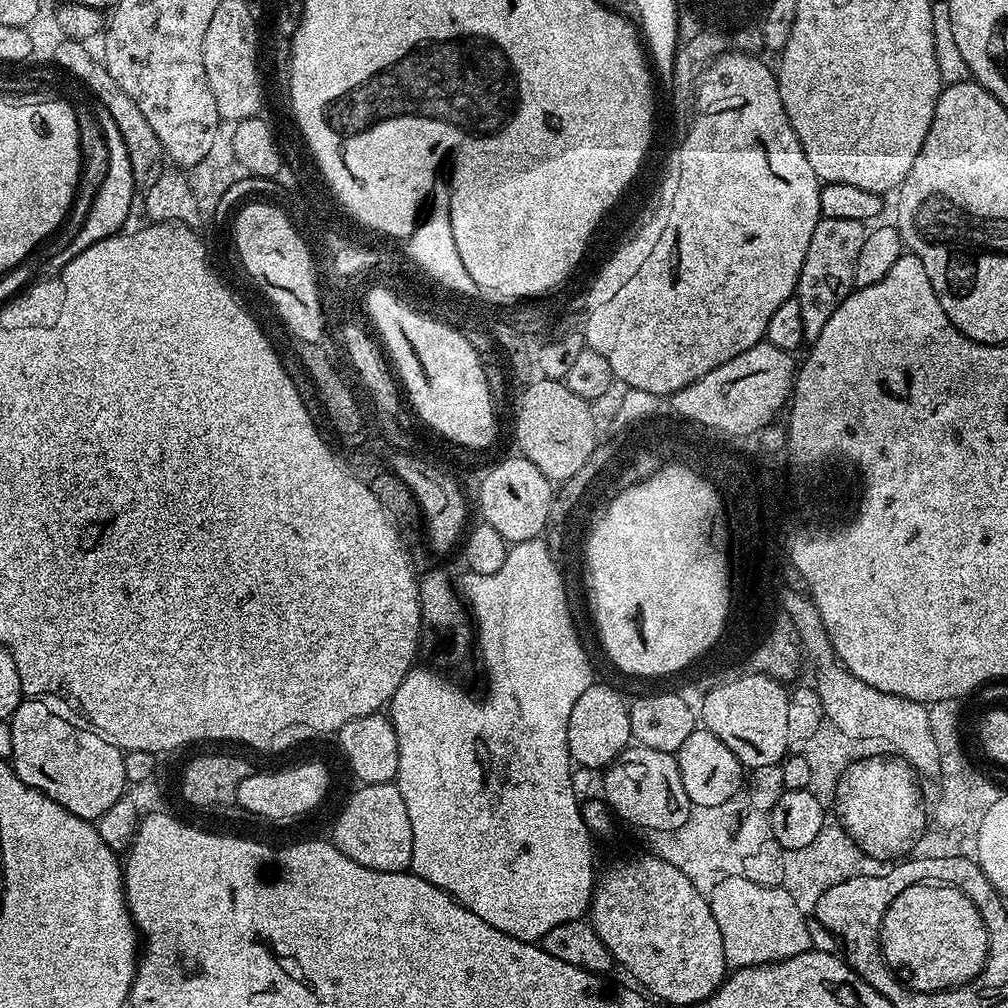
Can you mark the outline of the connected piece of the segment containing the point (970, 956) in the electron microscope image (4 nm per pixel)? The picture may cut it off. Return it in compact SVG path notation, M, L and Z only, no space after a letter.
M945 884L910 886L910 890L902 890L902 894L898 894L898 898L894 898L894 902L890 902L890 910L886 910L886 914L882 918L880 955L883 956L884 963L892 971L892 975L908 988L919 992L947 992L950 988L959 988L982 972L985 962L988 961L988 935L986 934L986 926L982 922L982 914L978 914L978 906L974 906L974 902L970 902L970 898L966 898L966 894L962 894L959 888L948 888Z

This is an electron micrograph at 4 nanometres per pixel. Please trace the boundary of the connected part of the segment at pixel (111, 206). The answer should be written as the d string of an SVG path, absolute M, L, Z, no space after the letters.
M96 104L94 111L100 133L104 135L106 150L108 151L106 178L90 206L90 214L85 216L83 232L80 232L80 236L76 236L74 240L71 240L69 249L47 265L44 276L48 278L59 277L60 273L64 271L64 267L74 258L78 258L78 254L82 254L82 250L94 246L94 242L102 242L106 238L117 235L127 225L124 223L127 222L128 215L132 212L132 195L138 191L138 185L130 166L130 158L126 154L126 142L122 142L122 134L118 134L118 125L115 124L114 118L110 118L110 110L106 110L106 106Z

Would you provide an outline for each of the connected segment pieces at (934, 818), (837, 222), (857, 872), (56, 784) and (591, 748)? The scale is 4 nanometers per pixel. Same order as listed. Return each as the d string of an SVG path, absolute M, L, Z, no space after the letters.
M958 772L954 782L925 783L922 791L926 805L926 827L916 843L915 855L922 858L972 856L976 850L982 818L988 807L996 801L998 789L972 772Z
M821 218L818 226L814 226L810 250L806 250L806 262L802 262L802 274L796 283L794 297L802 310L805 341L816 340L818 334L822 334L822 326L830 322L830 314L834 314L856 288L854 262L858 262L858 250L862 250L865 235L865 225L850 218Z
M826 820L810 845L798 847L794 854L786 856L782 877L786 878L786 884L782 888L792 896L798 910L805 916L810 916L815 913L817 902L821 898L820 892L830 890L831 887L856 877L881 877L887 869L885 861L867 856L845 834L844 828L838 822Z
M24 699L10 717L11 724L10 763L18 778L22 778L26 786L38 789L70 810L70 814L96 822L125 795L128 779L124 756L116 756L104 740L96 740L96 736L88 736L88 732L68 728L68 724L64 724L64 720L56 720L44 704L28 704Z
M593 682L577 695L566 726L568 755L584 768L603 770L633 743L628 704L608 684Z

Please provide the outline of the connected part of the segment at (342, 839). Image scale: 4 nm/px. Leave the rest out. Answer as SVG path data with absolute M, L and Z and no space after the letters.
M391 783L365 784L357 789L336 816L336 847L370 870L405 871L412 862L414 830L410 830L410 814L406 814L399 788Z

